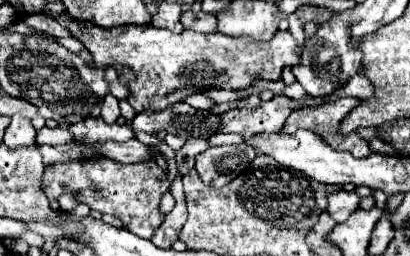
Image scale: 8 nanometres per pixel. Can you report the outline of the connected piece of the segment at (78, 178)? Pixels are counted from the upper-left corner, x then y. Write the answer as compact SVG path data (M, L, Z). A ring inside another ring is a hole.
M112 159L66 161L60 165L48 165L44 169L44 177L40 185L44 185L44 195L48 197L54 209L60 209L60 203L58 203L60 193L80 193L80 203L86 203L90 209L98 209L100 213L118 217L124 229L128 229L130 233L142 239L152 239L154 231L164 221L164 215L160 213L160 199L170 189L168 171L162 169L156 161L122 165ZM92 185L96 185L100 193L96 193Z

